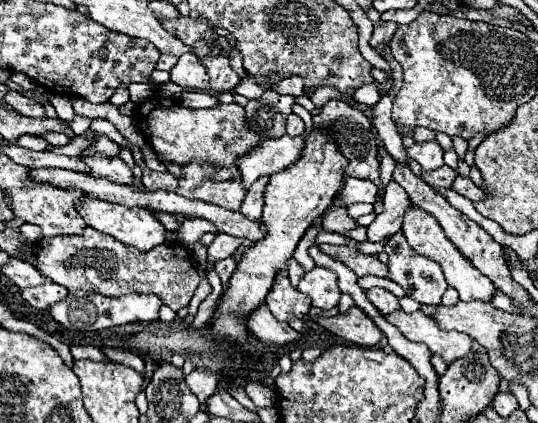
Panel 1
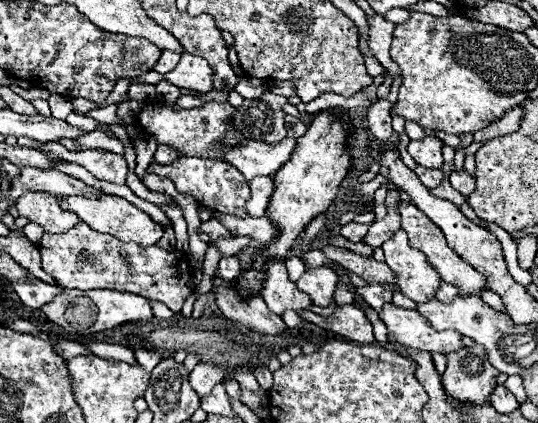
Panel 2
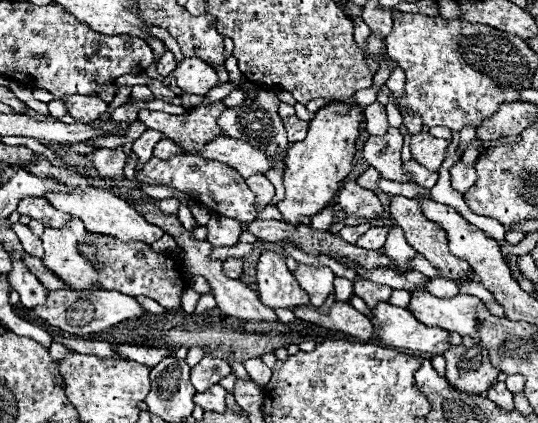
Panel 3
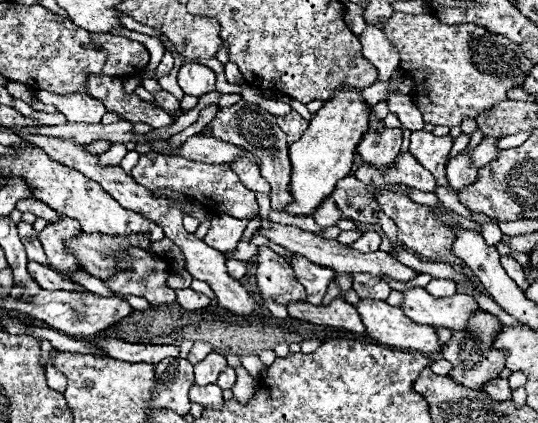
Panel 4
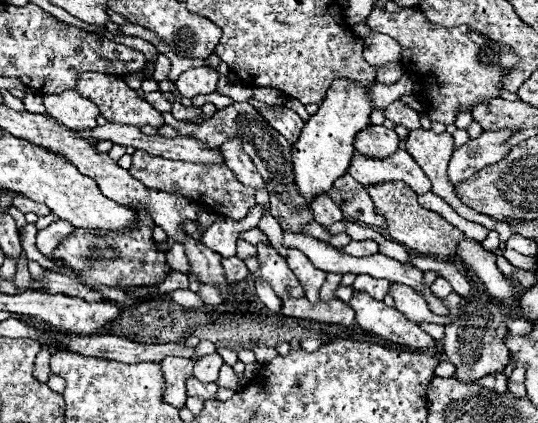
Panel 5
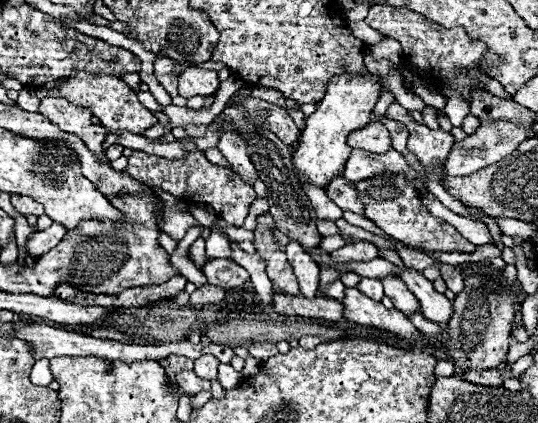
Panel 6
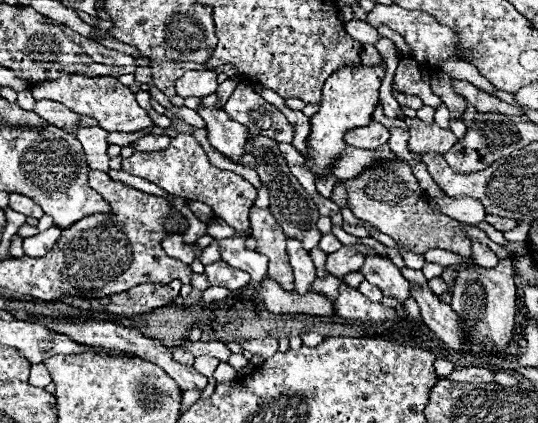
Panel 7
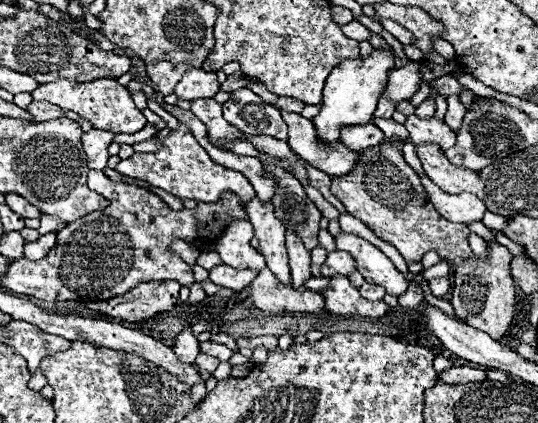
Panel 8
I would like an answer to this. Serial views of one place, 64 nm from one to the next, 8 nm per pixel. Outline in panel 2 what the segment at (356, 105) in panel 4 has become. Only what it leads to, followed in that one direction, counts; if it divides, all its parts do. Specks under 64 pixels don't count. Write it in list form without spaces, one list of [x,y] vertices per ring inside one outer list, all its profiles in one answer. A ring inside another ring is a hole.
[[[322,110],[314,116],[304,136],[298,138],[298,146],[294,150],[294,156],[272,176],[274,180],[274,192],[268,202],[266,216],[276,222],[278,234],[268,246],[260,252],[258,264],[250,268],[240,270],[240,278],[234,280],[234,288],[240,296],[258,296],[264,286],[264,264],[270,260],[286,260],[288,252],[294,248],[298,236],[304,232],[304,228],[314,220],[318,214],[326,212],[328,206],[336,200],[336,194],[340,190],[340,182],[346,178],[350,170],[350,156],[346,150],[346,132],[348,124],[334,118],[330,112]]]

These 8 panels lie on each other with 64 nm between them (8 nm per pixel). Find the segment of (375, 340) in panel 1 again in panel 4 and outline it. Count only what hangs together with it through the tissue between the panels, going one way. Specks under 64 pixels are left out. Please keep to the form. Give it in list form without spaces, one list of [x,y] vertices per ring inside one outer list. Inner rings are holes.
[[[342,298],[332,300],[330,306],[312,306],[310,302],[292,302],[288,304],[288,312],[292,318],[306,320],[312,324],[350,330],[354,334],[366,334],[366,326],[362,324],[362,318],[356,312],[356,308]]]

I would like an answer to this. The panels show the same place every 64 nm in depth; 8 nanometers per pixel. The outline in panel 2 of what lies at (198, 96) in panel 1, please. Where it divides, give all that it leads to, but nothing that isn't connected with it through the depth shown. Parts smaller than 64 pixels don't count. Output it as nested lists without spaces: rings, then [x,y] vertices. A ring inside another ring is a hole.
[[[181,95],[177,100],[176,104],[185,109],[191,109],[196,107],[201,107],[205,104],[205,101],[203,101],[198,96],[191,96],[191,95]]]

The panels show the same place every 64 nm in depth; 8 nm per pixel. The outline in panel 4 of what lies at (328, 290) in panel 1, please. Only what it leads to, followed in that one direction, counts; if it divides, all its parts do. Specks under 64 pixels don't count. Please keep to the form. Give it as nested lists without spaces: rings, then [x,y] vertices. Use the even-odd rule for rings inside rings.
[[[296,256],[292,258],[292,268],[294,268],[294,274],[298,278],[298,282],[306,288],[306,294],[308,294],[308,302],[318,306],[322,304],[322,298],[328,290],[328,284],[332,282],[334,278],[334,270],[330,268],[322,268],[322,266],[314,266],[310,260],[306,260],[304,256]]]

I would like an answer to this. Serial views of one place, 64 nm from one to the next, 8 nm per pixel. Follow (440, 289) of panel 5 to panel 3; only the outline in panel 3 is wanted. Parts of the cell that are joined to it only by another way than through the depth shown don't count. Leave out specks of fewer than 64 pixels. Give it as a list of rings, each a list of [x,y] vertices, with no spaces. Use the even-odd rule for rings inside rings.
[[[432,278],[428,292],[434,294],[436,298],[454,298],[454,294],[458,294],[458,284],[446,278]]]

